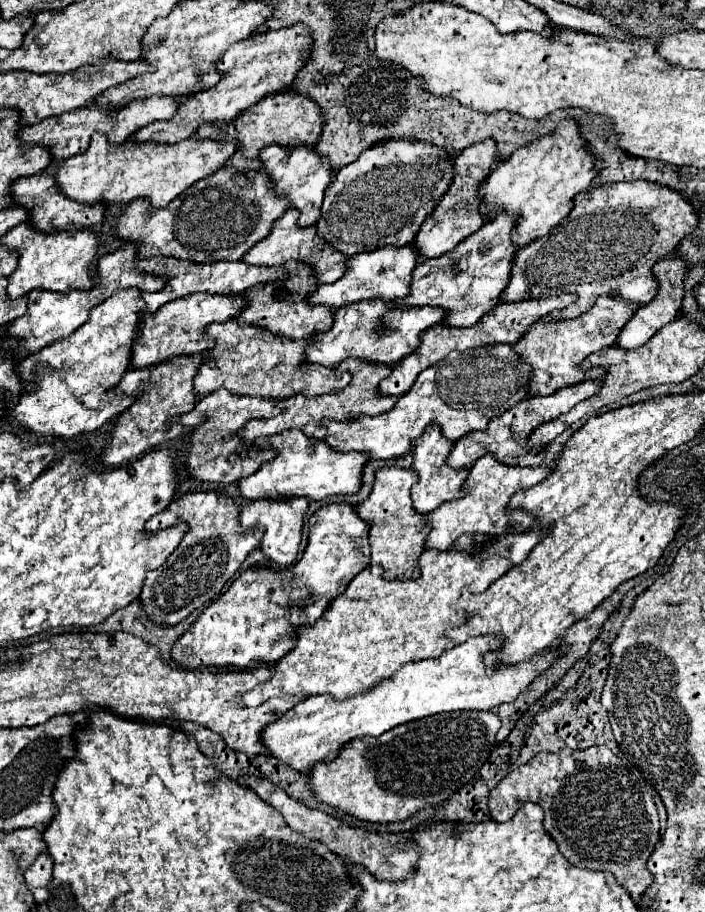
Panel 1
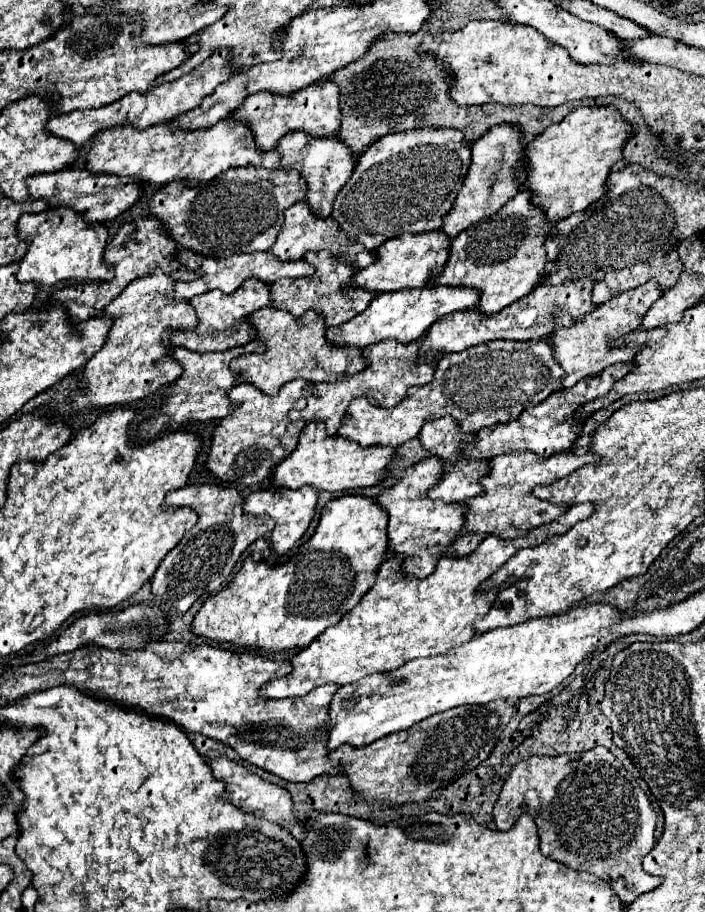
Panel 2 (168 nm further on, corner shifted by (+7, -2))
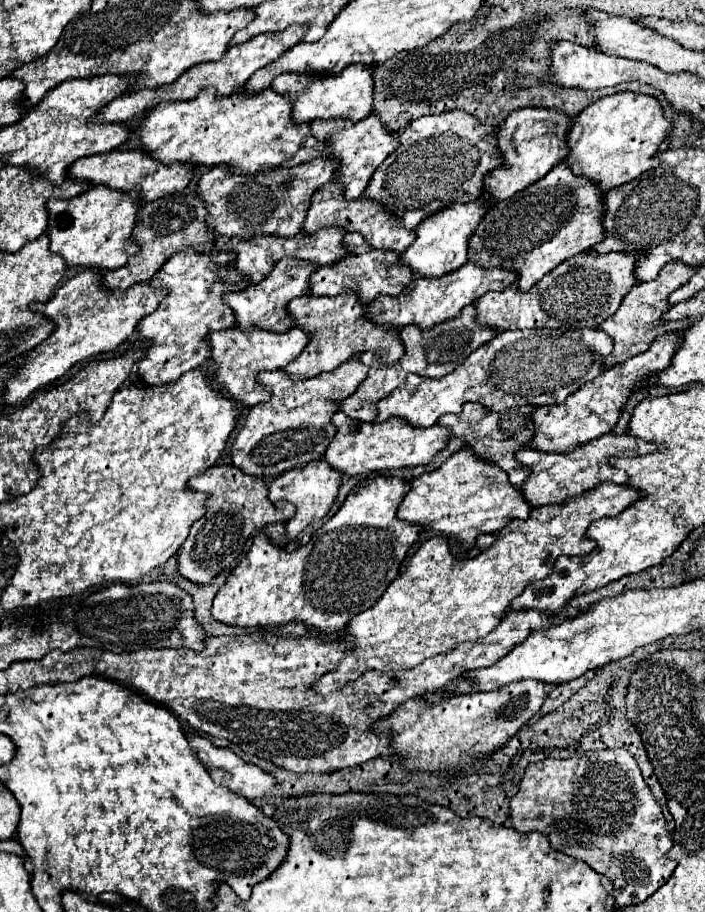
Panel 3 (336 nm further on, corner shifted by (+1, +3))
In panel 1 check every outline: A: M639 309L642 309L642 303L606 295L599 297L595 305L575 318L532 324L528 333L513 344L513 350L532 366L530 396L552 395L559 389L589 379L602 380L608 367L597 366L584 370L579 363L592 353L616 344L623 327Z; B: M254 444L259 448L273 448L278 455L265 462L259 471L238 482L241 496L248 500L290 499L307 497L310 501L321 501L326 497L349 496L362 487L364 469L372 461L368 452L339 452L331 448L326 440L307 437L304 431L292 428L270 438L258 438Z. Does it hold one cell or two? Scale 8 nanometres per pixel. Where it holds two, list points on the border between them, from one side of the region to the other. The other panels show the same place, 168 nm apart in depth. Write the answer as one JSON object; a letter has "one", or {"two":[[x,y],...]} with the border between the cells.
{"A":"one","B":"one"}

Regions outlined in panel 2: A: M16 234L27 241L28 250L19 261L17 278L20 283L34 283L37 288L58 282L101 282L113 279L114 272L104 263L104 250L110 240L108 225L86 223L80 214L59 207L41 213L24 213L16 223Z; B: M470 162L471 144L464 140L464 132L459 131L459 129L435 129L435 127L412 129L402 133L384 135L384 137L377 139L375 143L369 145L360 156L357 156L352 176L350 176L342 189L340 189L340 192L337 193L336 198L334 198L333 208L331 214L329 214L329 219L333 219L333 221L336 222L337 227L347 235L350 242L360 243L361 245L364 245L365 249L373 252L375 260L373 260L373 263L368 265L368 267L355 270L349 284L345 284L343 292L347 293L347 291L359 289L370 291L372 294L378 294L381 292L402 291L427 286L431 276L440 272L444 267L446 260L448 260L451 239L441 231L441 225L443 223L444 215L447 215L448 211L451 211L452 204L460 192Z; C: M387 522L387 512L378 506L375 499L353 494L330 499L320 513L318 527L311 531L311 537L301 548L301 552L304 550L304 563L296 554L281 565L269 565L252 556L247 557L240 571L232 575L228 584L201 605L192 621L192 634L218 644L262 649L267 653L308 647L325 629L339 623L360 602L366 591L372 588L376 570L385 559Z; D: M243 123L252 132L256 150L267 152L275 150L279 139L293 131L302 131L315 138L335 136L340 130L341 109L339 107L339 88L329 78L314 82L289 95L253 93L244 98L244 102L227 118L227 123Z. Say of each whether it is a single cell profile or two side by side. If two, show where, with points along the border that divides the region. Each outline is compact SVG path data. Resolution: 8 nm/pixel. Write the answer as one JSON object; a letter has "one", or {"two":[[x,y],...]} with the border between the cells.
{"A":"one","B":{"two":[[440,230],[430,230],[418,234],[403,233],[389,238],[373,252]]},"C":"one","D":"one"}

